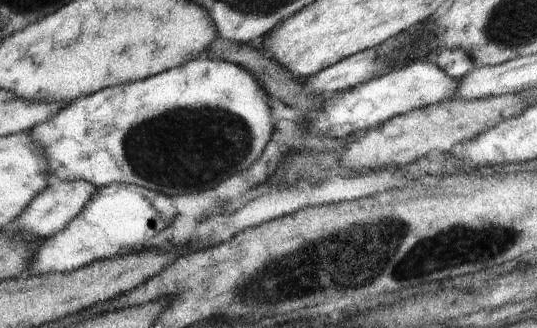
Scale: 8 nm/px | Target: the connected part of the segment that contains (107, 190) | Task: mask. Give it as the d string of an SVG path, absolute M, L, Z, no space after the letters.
M113 183L99 187L83 210L61 232L39 244L33 270L66 273L98 260L141 251L178 215L173 203L175 199L134 184Z

